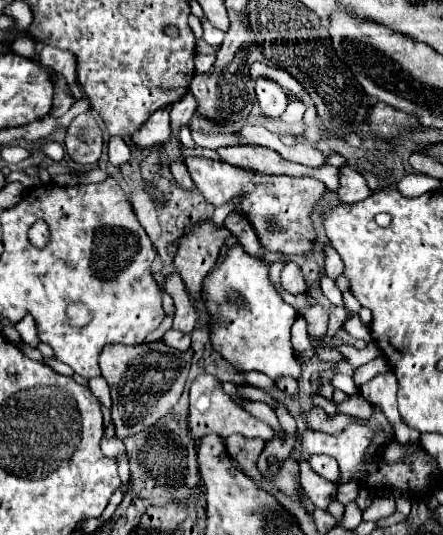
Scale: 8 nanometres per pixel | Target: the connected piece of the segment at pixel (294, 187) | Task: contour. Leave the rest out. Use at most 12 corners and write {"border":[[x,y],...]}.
{"border":[[185,157],[213,207],[243,195],[265,251],[309,255],[313,177],[251,175]]}

